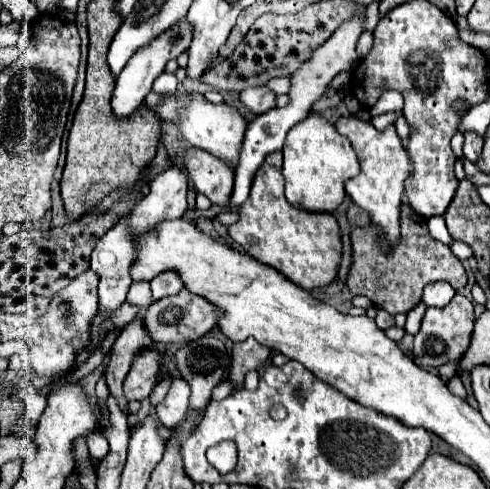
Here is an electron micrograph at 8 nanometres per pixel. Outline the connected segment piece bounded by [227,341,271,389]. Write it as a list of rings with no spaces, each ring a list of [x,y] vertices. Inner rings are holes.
[[[243,341],[243,343],[235,343],[233,351],[231,351],[231,365],[233,365],[233,373],[229,371],[229,381],[233,383],[235,389],[243,389],[243,381],[245,375],[249,371],[255,371],[259,365],[263,365],[269,359],[271,351],[263,345],[259,345],[257,341]]]

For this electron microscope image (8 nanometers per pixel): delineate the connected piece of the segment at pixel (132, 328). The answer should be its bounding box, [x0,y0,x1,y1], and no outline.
[105,317,153,415]

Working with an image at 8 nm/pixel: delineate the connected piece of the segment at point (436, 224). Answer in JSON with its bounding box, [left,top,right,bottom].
[429,216,453,245]

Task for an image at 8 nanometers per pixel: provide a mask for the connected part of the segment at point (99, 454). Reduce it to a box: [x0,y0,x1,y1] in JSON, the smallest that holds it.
[85,431,108,460]

